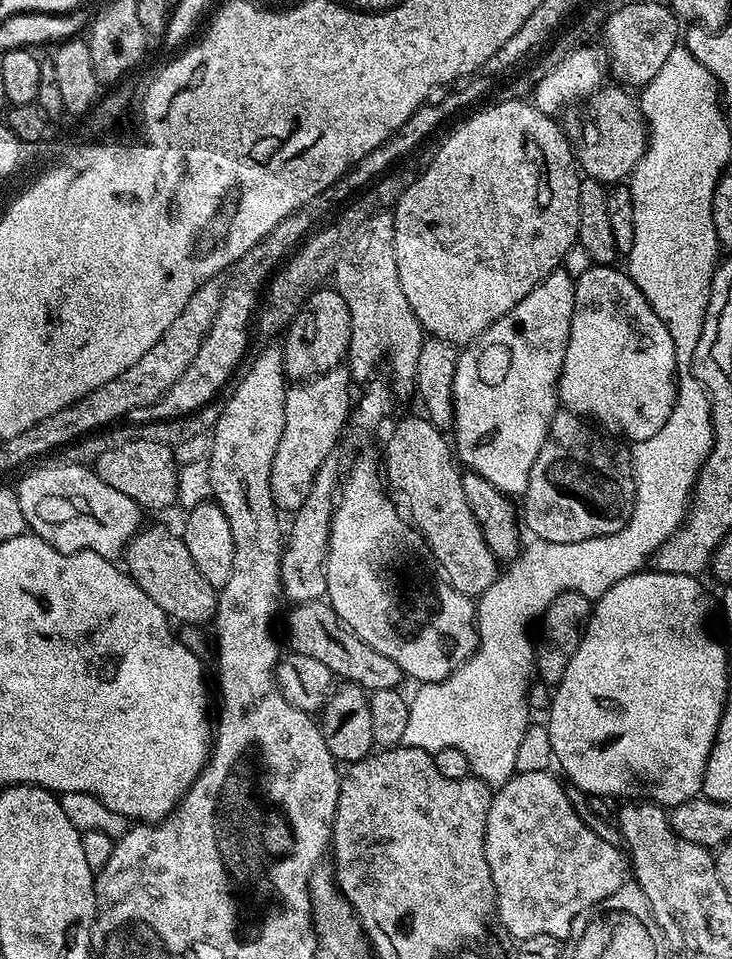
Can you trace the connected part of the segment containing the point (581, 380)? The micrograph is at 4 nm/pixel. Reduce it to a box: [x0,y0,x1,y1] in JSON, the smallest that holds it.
[558,266,677,442]

